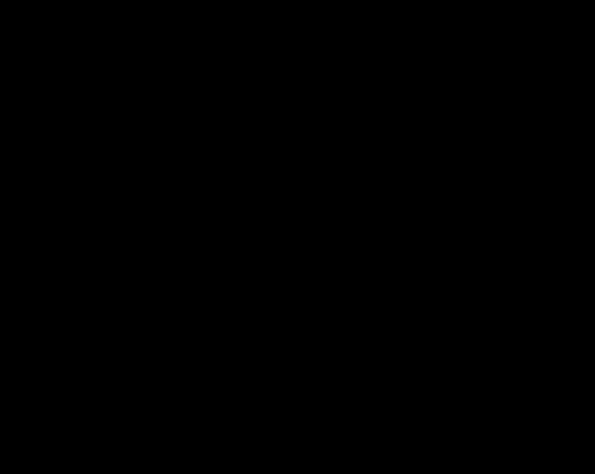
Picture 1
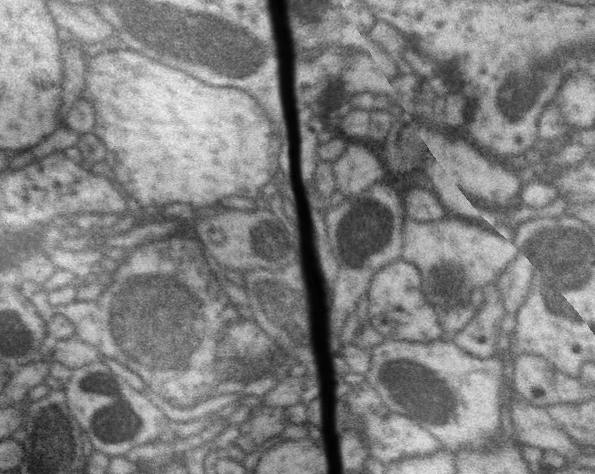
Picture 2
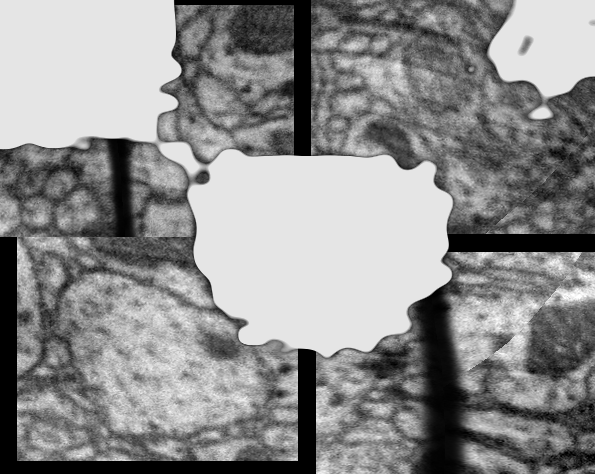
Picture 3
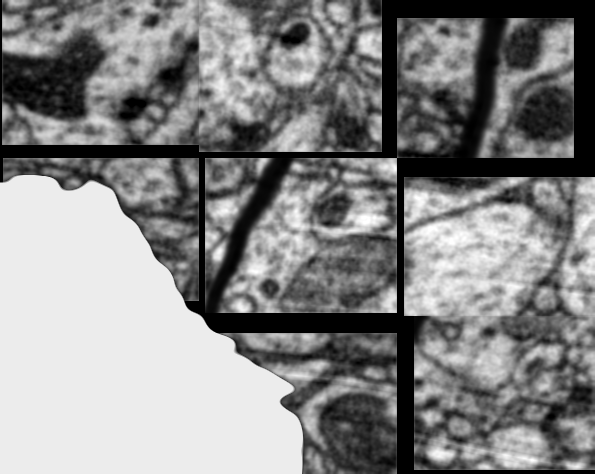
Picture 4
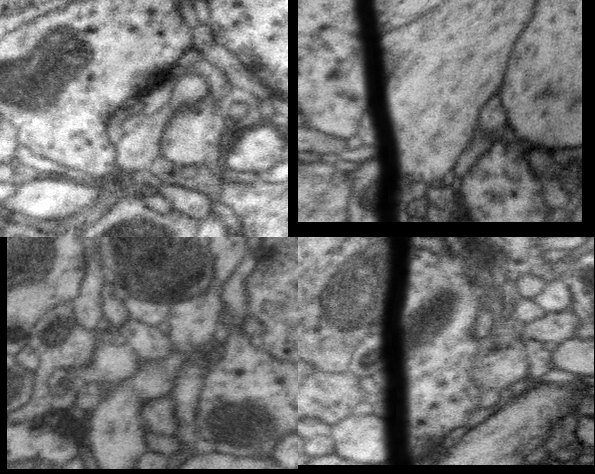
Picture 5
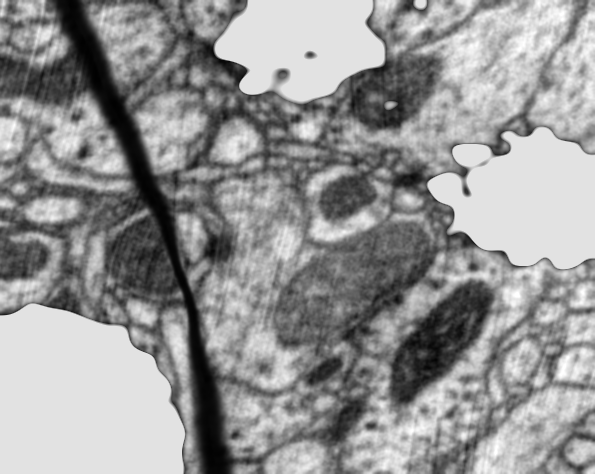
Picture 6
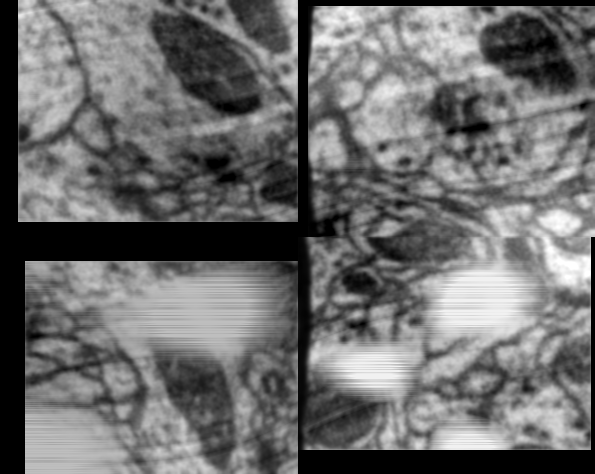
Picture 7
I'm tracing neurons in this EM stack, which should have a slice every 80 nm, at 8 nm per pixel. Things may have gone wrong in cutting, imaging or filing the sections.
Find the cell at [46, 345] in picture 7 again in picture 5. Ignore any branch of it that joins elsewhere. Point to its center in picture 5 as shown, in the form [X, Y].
[554, 328]

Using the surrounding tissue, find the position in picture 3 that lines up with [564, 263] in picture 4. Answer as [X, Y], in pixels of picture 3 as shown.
[40, 330]

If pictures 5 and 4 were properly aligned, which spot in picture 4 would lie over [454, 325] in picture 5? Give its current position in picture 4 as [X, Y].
[267, 2]

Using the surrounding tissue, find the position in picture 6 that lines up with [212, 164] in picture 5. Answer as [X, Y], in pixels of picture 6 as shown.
[185, 165]

